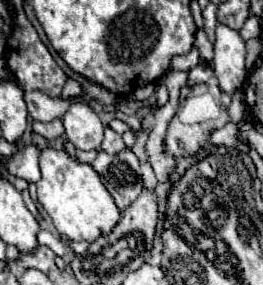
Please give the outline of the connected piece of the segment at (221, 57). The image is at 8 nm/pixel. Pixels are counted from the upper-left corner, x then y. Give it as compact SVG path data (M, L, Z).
M220 23L216 27L212 67L222 93L232 95L240 87L242 77L246 73L244 57L246 57L246 43L242 41L240 33Z

